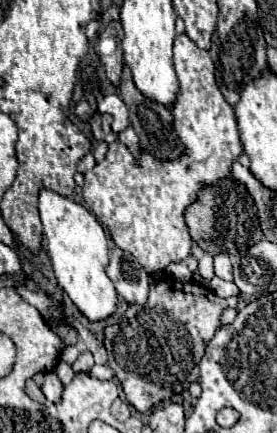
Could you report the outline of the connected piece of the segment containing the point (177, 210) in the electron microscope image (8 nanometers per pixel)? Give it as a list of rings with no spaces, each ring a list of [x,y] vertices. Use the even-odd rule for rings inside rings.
[[[177,35],[173,57],[179,79],[179,93],[173,105],[169,107],[169,111],[173,113],[173,129],[185,151],[177,159],[157,159],[141,149],[139,159],[135,159],[125,143],[115,141],[109,145],[107,157],[85,173],[85,185],[83,185],[85,203],[97,215],[97,219],[109,227],[115,245],[121,247],[123,251],[129,251],[149,275],[157,271],[165,271],[169,263],[185,261],[191,255],[193,241],[189,237],[189,227],[185,225],[185,217],[183,217],[185,209],[193,201],[197,201],[197,193],[205,189],[205,185],[217,185],[217,181],[229,177],[231,165],[237,161],[239,153],[243,151],[233,107],[225,101],[223,93],[215,83],[215,65],[209,53],[199,49],[187,35]]]

